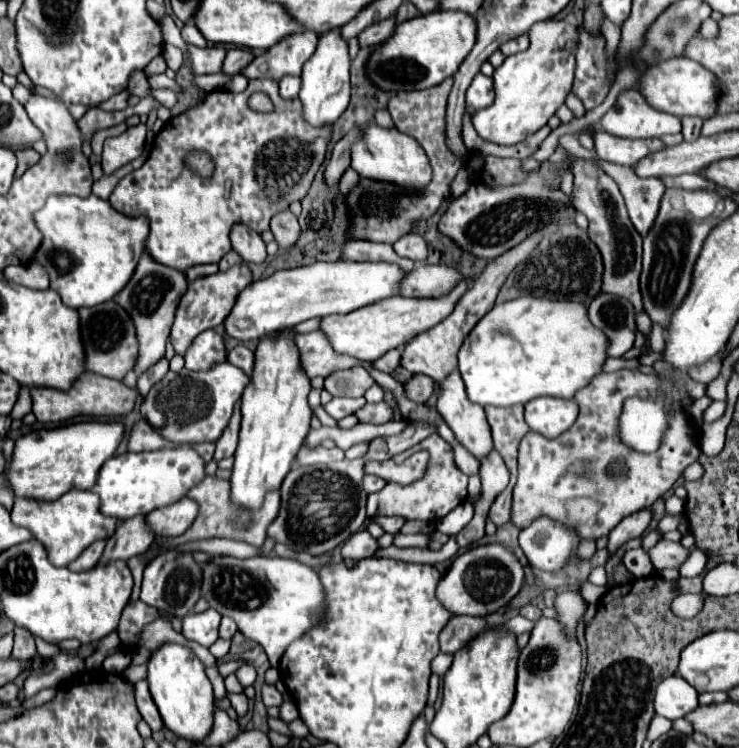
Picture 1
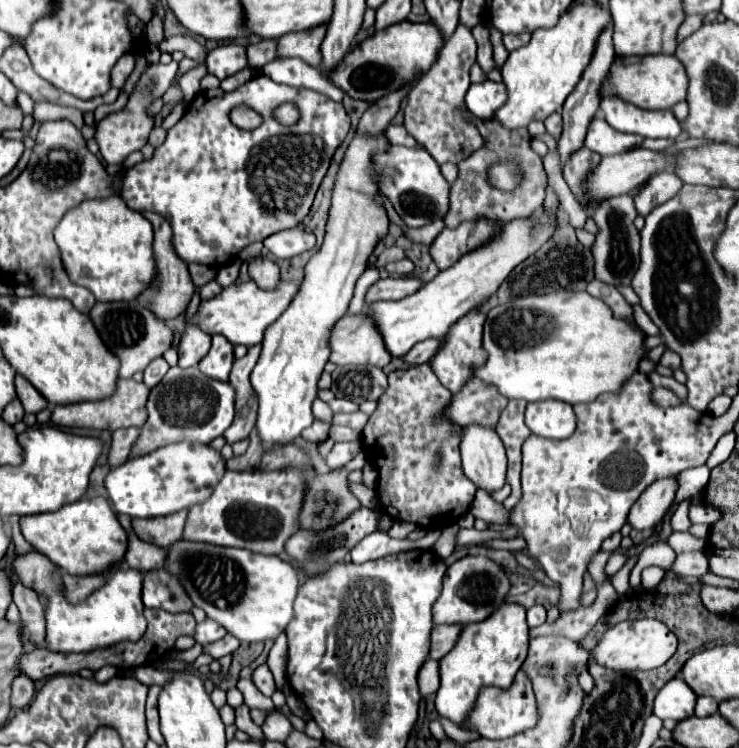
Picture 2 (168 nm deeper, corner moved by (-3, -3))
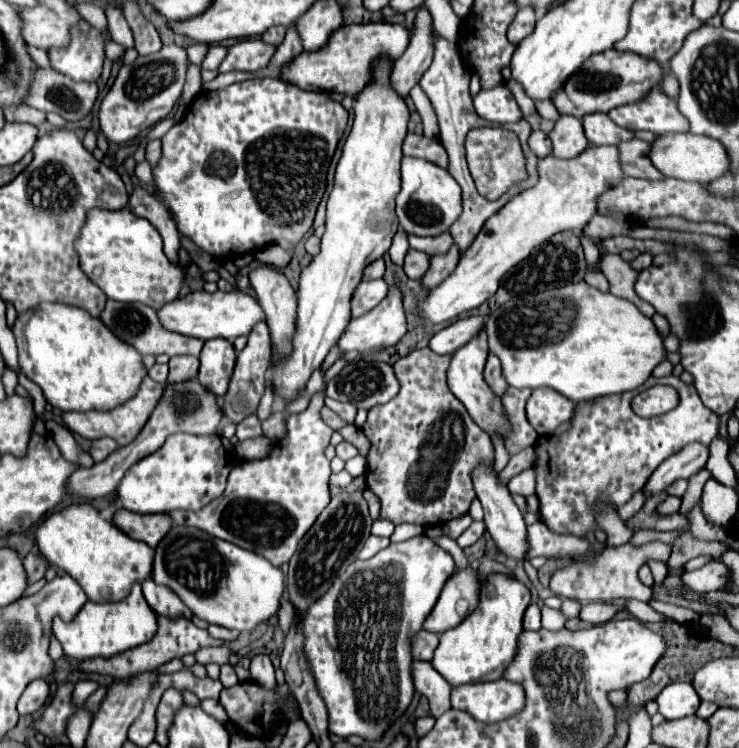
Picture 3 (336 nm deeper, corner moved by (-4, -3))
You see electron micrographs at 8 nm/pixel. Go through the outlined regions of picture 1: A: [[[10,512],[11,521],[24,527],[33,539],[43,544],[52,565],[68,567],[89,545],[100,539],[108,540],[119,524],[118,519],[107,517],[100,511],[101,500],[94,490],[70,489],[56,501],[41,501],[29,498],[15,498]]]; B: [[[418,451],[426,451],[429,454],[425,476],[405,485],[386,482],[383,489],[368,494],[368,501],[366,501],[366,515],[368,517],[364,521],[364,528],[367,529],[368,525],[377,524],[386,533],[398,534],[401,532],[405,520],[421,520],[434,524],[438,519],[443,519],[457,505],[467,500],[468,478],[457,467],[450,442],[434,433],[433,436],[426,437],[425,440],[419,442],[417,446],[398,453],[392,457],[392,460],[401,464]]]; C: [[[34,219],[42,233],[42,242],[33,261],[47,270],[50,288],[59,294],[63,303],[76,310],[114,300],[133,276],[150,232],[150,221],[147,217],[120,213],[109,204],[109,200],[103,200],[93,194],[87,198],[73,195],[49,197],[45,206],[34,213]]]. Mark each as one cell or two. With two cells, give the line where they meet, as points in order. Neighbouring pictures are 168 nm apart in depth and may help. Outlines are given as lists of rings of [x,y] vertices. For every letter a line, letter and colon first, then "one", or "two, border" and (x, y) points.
A: one
B: two, border (368, 516), (378, 514), (395, 515), (406, 519)
C: one

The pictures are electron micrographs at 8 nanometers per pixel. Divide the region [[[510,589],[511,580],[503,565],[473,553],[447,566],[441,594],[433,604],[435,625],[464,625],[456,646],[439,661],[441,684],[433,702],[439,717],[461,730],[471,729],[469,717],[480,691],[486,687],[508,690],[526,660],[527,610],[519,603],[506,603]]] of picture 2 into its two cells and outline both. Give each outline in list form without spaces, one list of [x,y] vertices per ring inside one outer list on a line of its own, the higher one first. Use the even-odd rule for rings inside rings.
[[[469,554],[447,566],[439,598],[433,604],[433,616],[437,624],[470,624],[488,619],[509,596],[511,580],[507,570],[485,555]]]
[[[504,603],[482,622],[465,624],[452,651],[440,660],[439,690],[433,708],[439,717],[470,730],[469,717],[475,708],[480,691],[486,687],[508,690],[528,654],[529,627],[527,610],[519,603]]]

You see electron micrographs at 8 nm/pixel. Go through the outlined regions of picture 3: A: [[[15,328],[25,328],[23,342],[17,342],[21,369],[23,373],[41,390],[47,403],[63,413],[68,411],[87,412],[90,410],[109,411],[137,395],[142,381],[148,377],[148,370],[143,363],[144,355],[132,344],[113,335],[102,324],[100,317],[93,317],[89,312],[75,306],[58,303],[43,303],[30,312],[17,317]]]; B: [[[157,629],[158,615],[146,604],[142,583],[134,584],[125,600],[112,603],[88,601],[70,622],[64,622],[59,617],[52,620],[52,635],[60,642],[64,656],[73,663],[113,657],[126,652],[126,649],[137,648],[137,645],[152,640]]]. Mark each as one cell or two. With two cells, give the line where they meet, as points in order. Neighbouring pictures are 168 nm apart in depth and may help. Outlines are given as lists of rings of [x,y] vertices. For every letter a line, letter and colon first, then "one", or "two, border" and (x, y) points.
A: one
B: one

